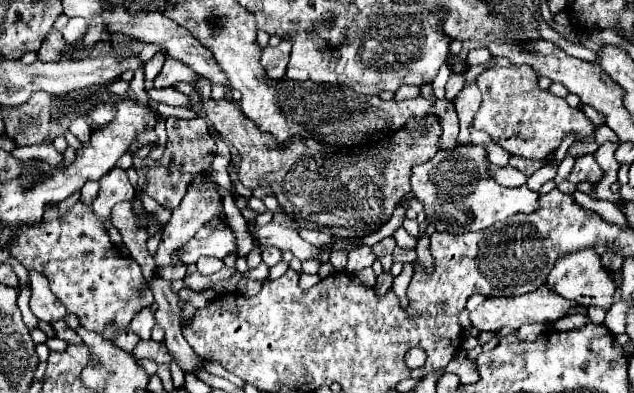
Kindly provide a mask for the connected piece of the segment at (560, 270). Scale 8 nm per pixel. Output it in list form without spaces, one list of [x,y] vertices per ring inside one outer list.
[[[588,248],[580,250],[576,254],[562,256],[554,264],[554,268],[552,268],[546,284],[550,286],[550,290],[554,290],[556,294],[560,294],[562,298],[572,300],[572,302],[576,302],[576,304],[580,304],[584,308],[594,306],[594,308],[610,310],[610,306],[614,302],[614,294],[616,294],[616,284],[614,284],[610,272],[606,272],[606,268],[602,268],[600,258],[598,258],[598,254],[592,248],[590,250]]]

